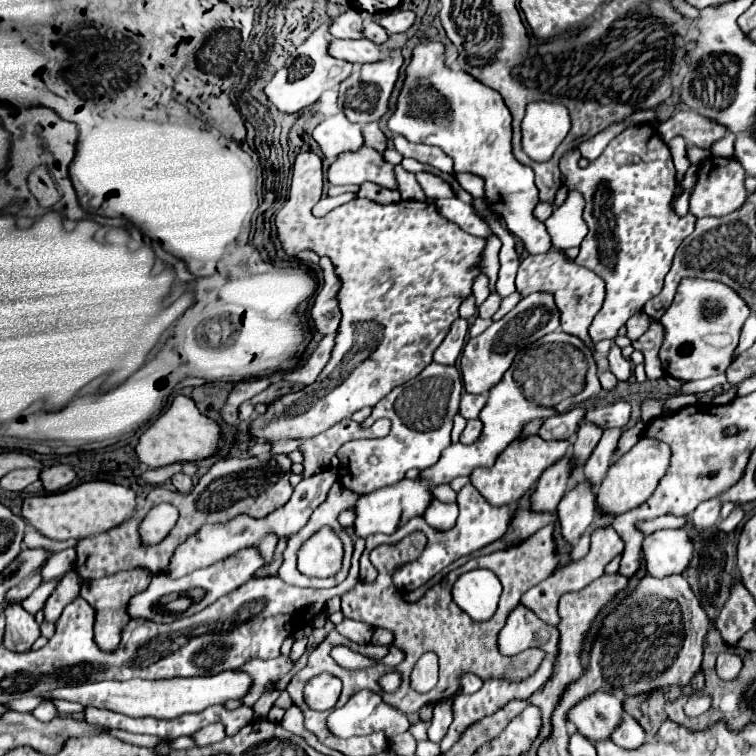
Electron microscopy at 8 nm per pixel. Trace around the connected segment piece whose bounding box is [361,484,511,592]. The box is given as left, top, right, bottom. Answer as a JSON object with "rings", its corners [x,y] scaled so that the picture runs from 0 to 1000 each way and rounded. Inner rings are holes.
{"rings":[[[618,640],[610,646],[610,651],[604,653],[604,664],[607,664],[607,685],[604,693],[591,701],[591,704],[575,704],[570,696],[565,696],[565,690],[560,685],[549,685],[541,688],[533,698],[528,698],[522,706],[509,709],[509,706],[493,706],[485,712],[485,725],[478,735],[478,767],[480,770],[493,770],[499,765],[499,754],[496,749],[488,743],[488,730],[504,720],[522,720],[528,714],[533,714],[536,709],[541,709],[544,704],[560,704],[565,709],[565,722],[560,728],[560,733],[552,738],[552,743],[541,743],[536,749],[530,749],[522,757],[522,772],[530,783],[544,783],[549,778],[554,778],[557,772],[562,772],[565,767],[570,767],[578,757],[583,757],[589,749],[594,749],[597,743],[602,743],[610,735],[618,735],[620,730],[628,730],[634,725],[639,725],[642,720],[649,720],[655,714],[660,714],[660,709],[668,706],[671,701],[671,688],[676,688],[676,675],[673,672],[657,672],[649,669],[628,646],[626,640]]]}

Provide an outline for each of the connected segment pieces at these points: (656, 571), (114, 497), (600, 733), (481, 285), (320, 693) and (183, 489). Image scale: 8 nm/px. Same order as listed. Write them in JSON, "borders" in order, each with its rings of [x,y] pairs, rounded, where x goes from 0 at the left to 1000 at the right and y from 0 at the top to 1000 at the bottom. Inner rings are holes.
{"borders":[[[[869,701],[853,712],[851,735],[866,765],[901,759],[917,741],[917,714],[906,701]]],[[[112,638],[81,653],[38,656],[30,661],[30,685],[57,709],[70,714],[107,714],[160,696],[179,677],[179,651],[147,638]]],[[[787,915],[787,921],[779,921],[776,926],[766,929],[753,942],[753,955],[763,960],[763,966],[776,974],[782,981],[808,979],[808,971],[821,955],[824,931],[813,918],[803,915]]],[[[636,362],[636,365],[628,370],[628,376],[626,376],[626,392],[628,392],[631,407],[644,397],[647,381],[644,381],[644,368],[642,368],[642,362]]],[[[422,892],[414,907],[403,907],[403,929],[417,939],[435,939],[443,934],[451,915],[451,899],[440,892]]],[[[231,627],[229,632],[226,632],[226,640],[231,643],[231,648],[237,651],[237,653],[250,653],[253,648],[255,648],[255,638],[253,638],[253,632],[247,630],[247,627]]]]}

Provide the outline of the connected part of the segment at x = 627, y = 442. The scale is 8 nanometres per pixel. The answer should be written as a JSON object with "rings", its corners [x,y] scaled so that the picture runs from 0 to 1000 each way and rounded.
{"rings":[[[847,556],[840,561],[840,563],[837,563],[837,566],[827,569],[827,571],[824,571],[824,577],[819,579],[819,590],[816,590],[816,601],[813,601],[813,603],[821,603],[824,598],[835,595],[835,593],[843,587],[843,582],[848,579],[848,574],[851,574],[851,566],[854,565],[856,561]]]}

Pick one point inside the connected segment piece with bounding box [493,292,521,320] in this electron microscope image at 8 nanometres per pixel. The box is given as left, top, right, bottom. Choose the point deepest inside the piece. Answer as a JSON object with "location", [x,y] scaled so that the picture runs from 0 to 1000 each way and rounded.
{"location":[673,401]}

